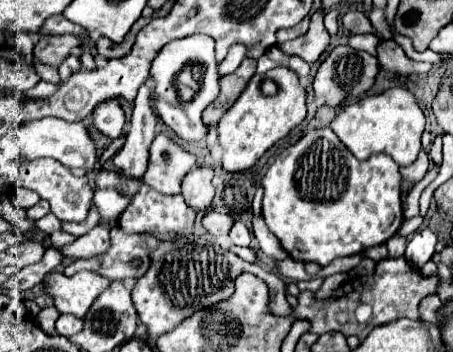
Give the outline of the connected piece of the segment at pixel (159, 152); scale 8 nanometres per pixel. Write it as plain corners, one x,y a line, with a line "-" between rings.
159,133
151,145
149,167
143,181
165,195
181,193
183,177
195,167
195,155
181,149
169,137

